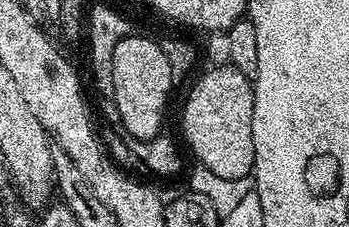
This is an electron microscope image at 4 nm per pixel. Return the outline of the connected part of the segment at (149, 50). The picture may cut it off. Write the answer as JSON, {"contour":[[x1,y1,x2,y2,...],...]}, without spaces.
{"contour":[[137,34,124,37,116,46,116,54,112,58,112,78,118,111,117,123,121,131,136,140,154,139,163,131,162,119,166,116,166,103,170,100,170,91,176,88,172,80,172,68,159,41]]}

